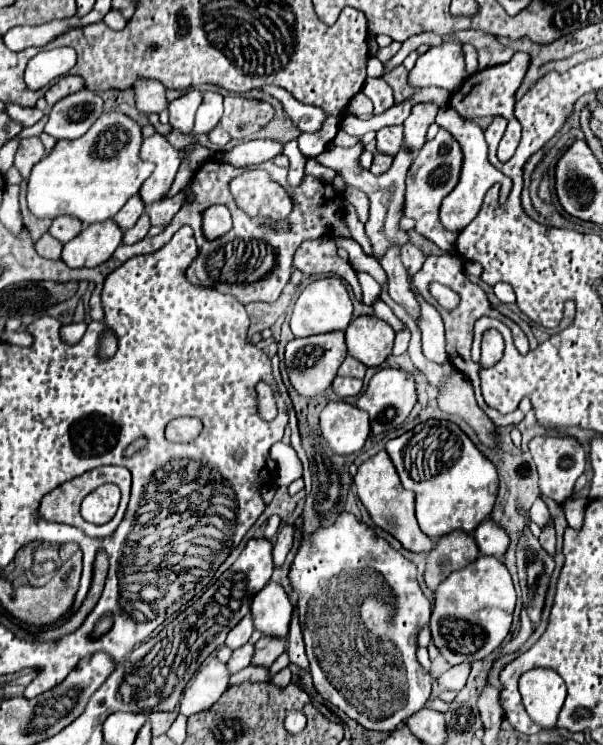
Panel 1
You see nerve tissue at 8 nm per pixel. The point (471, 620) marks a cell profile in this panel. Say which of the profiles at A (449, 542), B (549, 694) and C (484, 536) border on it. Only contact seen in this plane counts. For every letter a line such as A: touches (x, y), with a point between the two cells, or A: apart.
A: touches (456, 570)
B: apart
C: touches (490, 555)

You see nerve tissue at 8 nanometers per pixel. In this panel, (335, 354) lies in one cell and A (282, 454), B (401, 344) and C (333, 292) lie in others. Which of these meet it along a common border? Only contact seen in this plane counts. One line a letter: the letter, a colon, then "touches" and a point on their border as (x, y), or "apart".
A: apart
B: apart
C: touches (318, 334)

